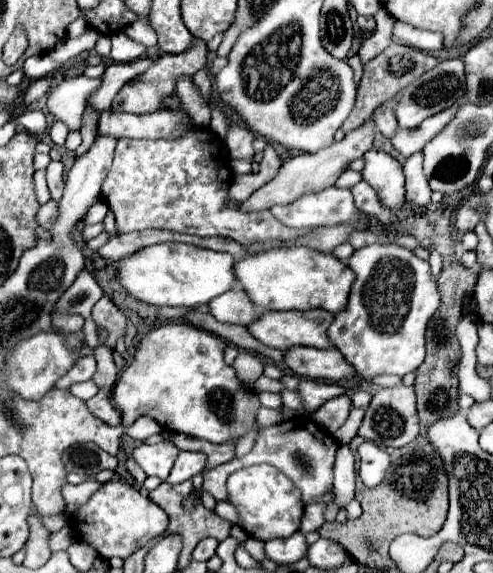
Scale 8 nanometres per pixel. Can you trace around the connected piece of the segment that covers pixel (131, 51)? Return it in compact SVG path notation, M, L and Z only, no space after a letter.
M118 31L118 33L110 35L110 39L112 39L112 55L110 57L116 63L130 63L130 61L142 57L144 51L146 51L144 45L130 39L124 31Z

